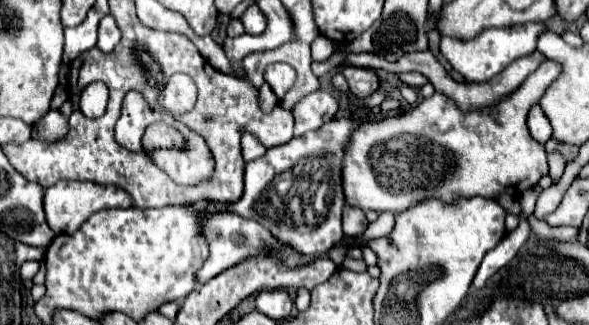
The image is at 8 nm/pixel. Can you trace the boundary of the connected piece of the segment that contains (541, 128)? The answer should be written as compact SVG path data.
M538 103L532 105L532 109L528 113L528 129L530 129L532 137L536 141L540 141L540 143L546 143L550 139L550 135L552 135L550 121L546 119L546 115L544 115L544 111L542 111L542 107Z

